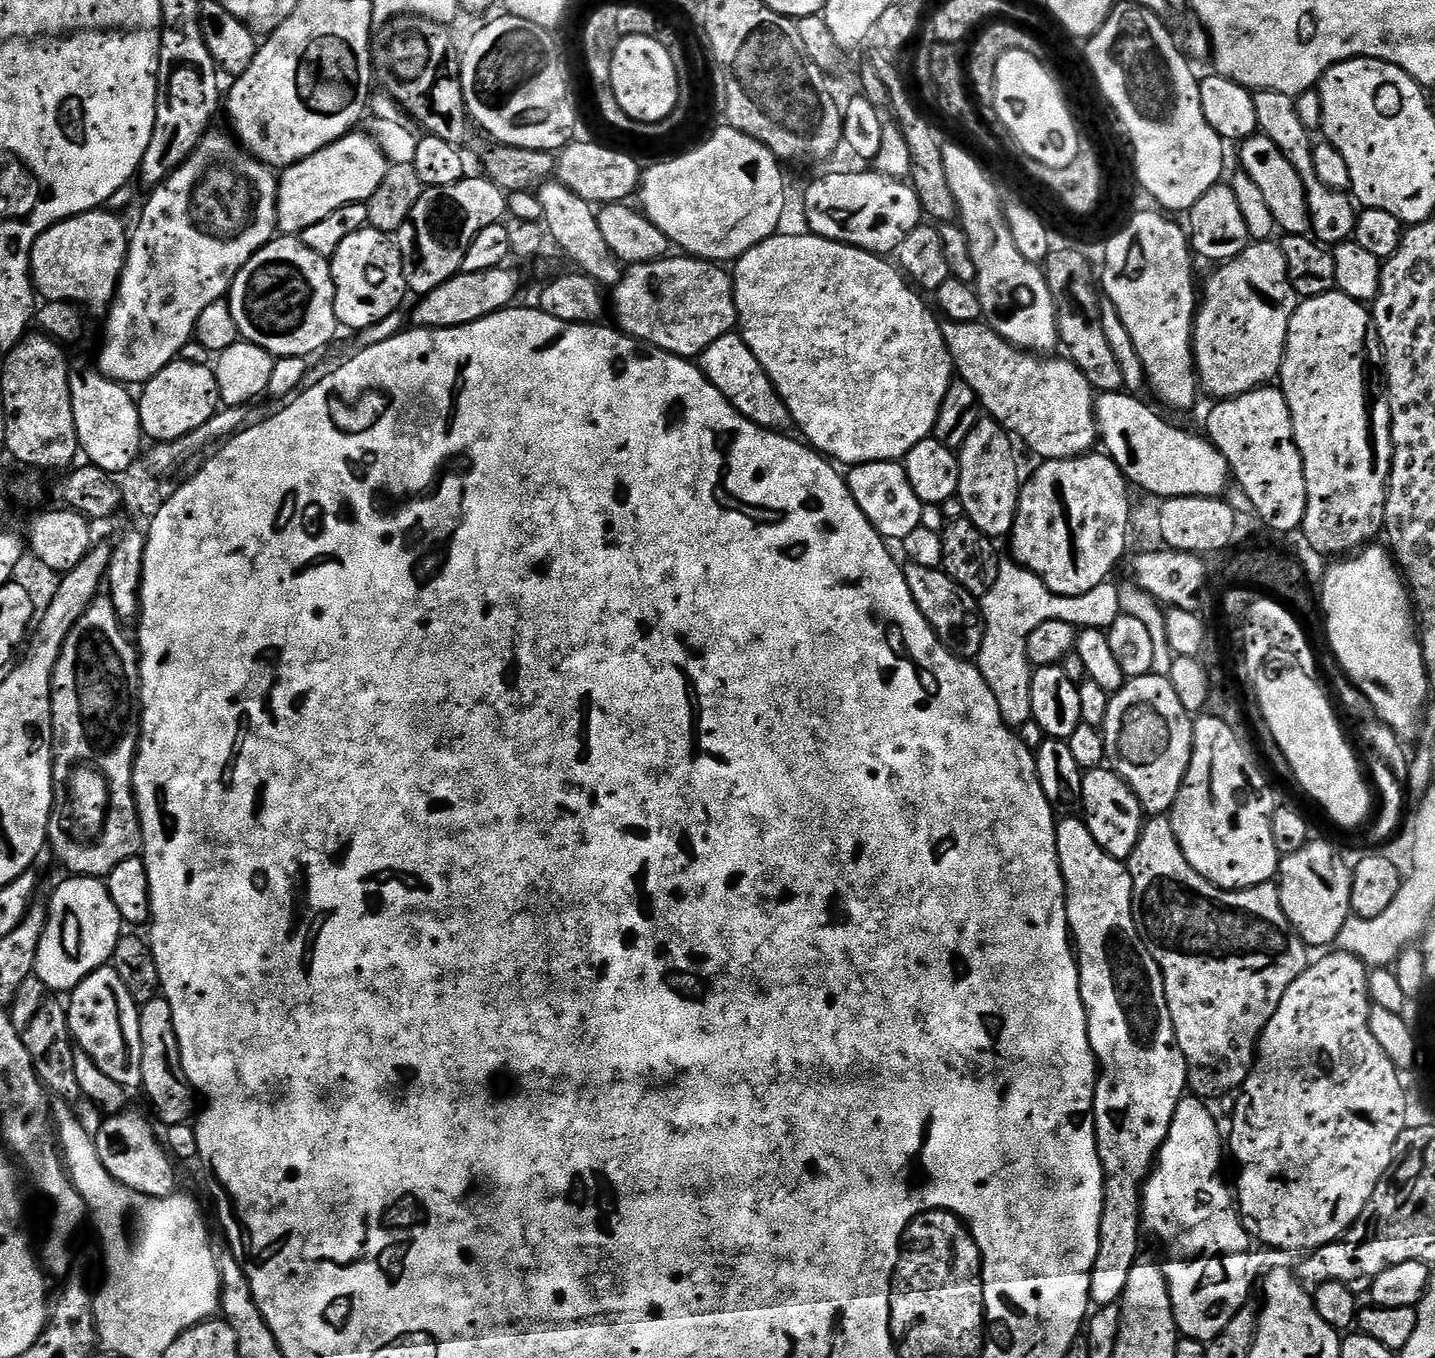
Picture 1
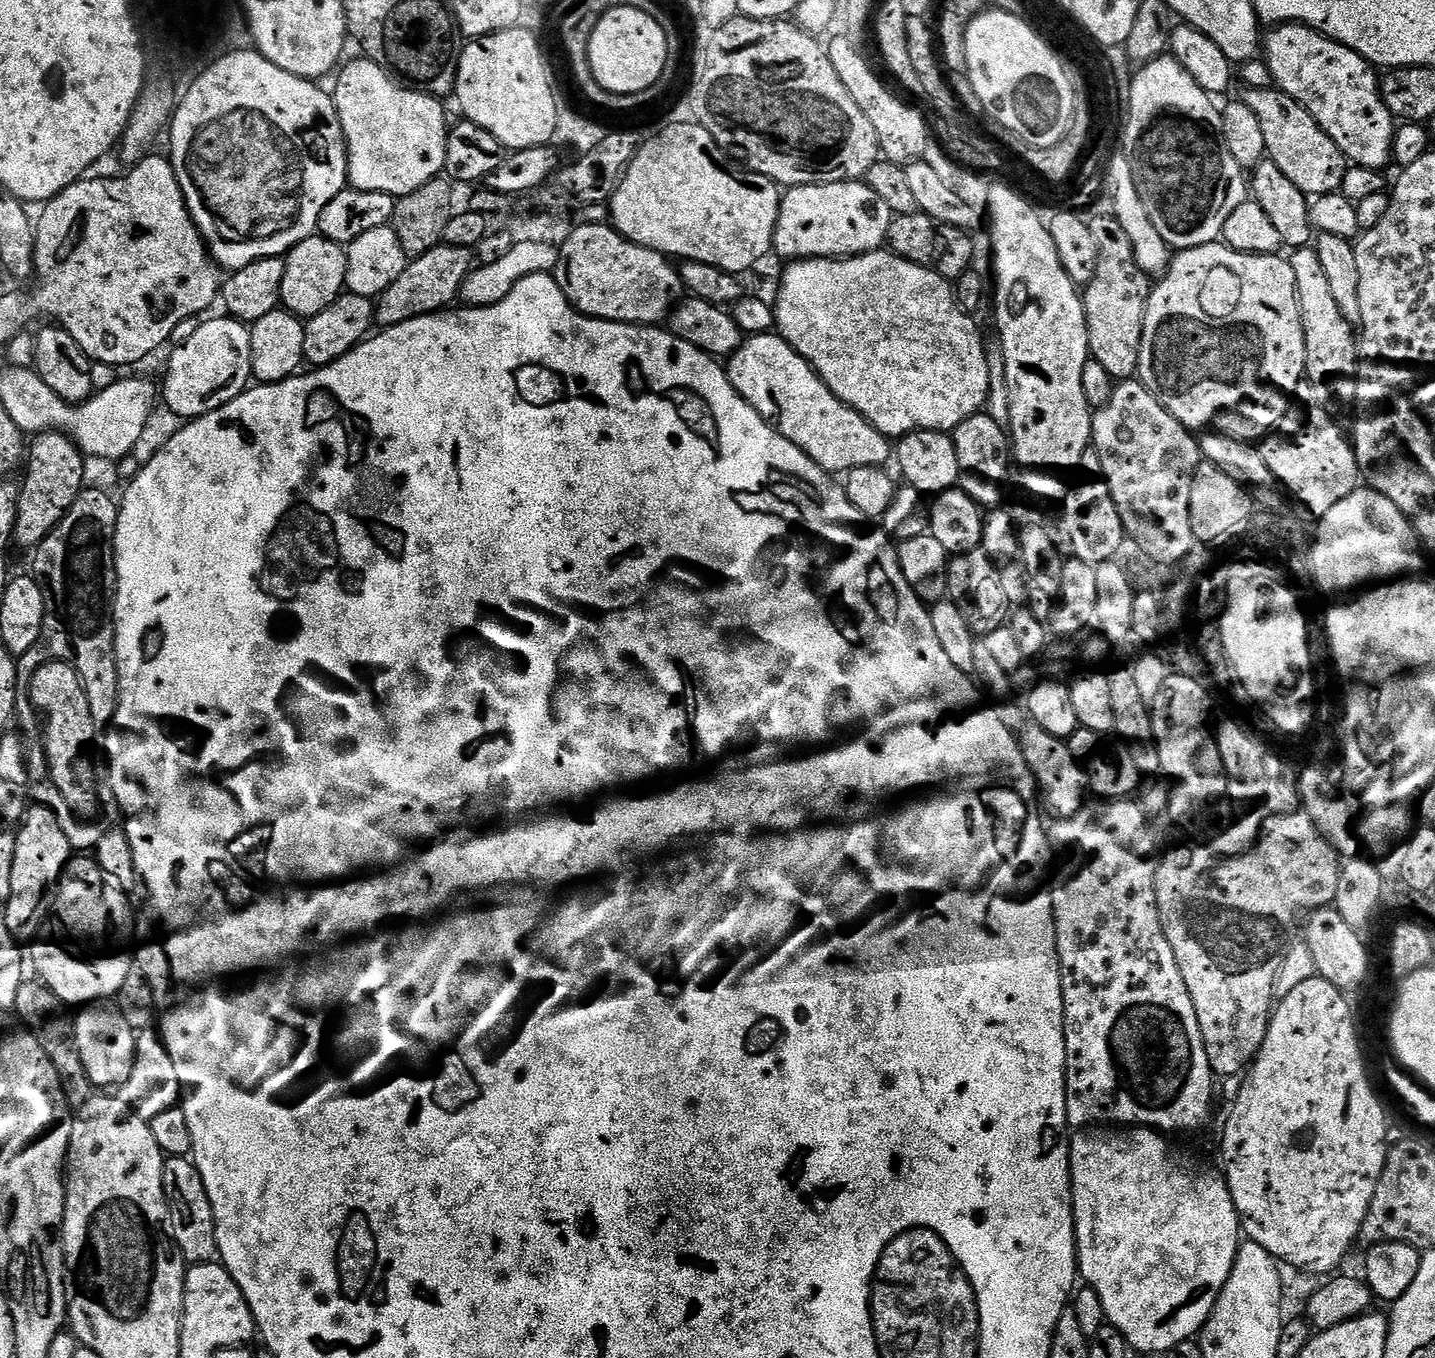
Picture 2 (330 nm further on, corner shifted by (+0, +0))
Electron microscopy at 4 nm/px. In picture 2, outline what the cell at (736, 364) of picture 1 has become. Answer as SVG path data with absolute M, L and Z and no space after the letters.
M778 334L749 335L739 350L727 357L726 371L734 390L738 390L738 394L742 394L742 398L746 398L746 402L750 402L754 410L758 410L767 424L772 425L778 434L782 434L782 438L794 442L798 450L802 450L828 472L846 474L862 466L878 468L887 465L887 460L889 463L893 459L894 448L889 437L883 436L873 424L862 418L858 410L839 400L830 386L826 386L824 379L812 369L810 362L806 362L806 358L802 358L802 354L798 354L798 350L794 350L794 346L787 344Z

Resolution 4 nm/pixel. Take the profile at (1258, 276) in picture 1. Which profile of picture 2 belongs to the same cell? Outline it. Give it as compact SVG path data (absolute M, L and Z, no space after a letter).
M1223 242L1214 244L1203 244L1197 248L1186 248L1177 251L1172 257L1172 262L1168 266L1167 272L1159 277L1158 283L1153 287L1152 293L1148 295L1148 305L1144 315L1144 329L1142 330L1142 342L1144 349L1140 351L1140 371L1138 379L1146 386L1190 430L1215 430L1217 433L1232 436L1236 440L1246 440L1249 442L1259 441L1269 435L1280 423L1280 419L1289 412L1290 403L1288 399L1296 392L1300 380L1305 379L1306 373L1306 338L1302 330L1302 318L1300 317L1300 307L1296 297L1296 287L1294 286L1294 270L1287 259L1283 260L1283 255L1273 254L1270 256L1255 256L1249 252L1239 252L1228 247Z

